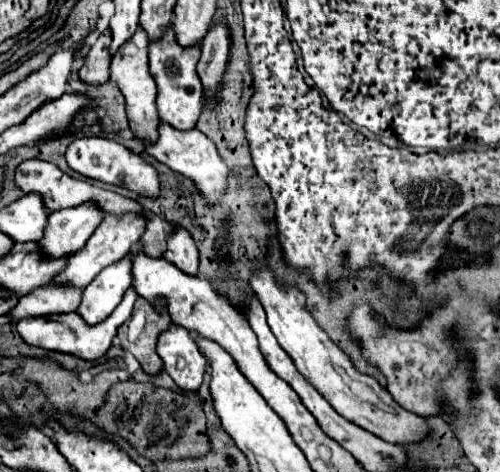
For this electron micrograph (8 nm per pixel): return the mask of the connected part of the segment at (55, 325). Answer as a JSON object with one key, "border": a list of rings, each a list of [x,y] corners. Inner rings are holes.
{"border":[[[128,288],[128,292],[124,294],[124,300],[120,302],[120,306],[118,306],[104,322],[100,322],[100,324],[96,324],[96,326],[88,326],[76,312],[70,312],[70,314],[62,314],[62,316],[26,318],[26,320],[20,320],[18,326],[16,326],[16,330],[18,330],[18,334],[22,336],[22,340],[26,340],[26,344],[40,346],[40,348],[46,348],[46,350],[52,350],[52,352],[72,354],[72,356],[76,356],[76,358],[94,362],[94,360],[106,356],[106,352],[110,350],[112,338],[116,336],[118,328],[130,318],[132,306],[134,306],[136,298],[138,298],[138,294],[134,292],[134,288]]]}

